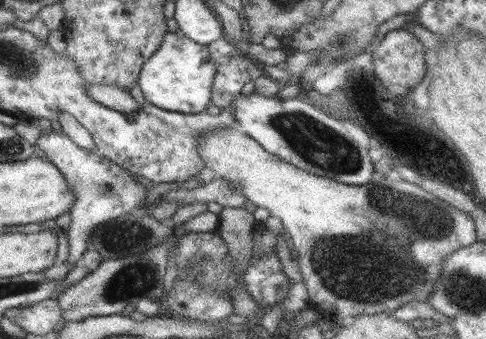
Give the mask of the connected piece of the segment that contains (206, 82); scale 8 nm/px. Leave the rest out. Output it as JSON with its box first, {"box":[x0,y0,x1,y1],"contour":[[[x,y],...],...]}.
{"box":[137,29,217,114],"contour":[[[179,29],[176,32],[168,32],[164,36],[164,42],[152,56],[142,65],[139,79],[137,80],[146,101],[157,108],[169,112],[180,112],[183,114],[200,114],[208,108],[211,101],[213,80],[217,73],[217,64],[211,57],[209,46],[193,42],[187,38]]]}

